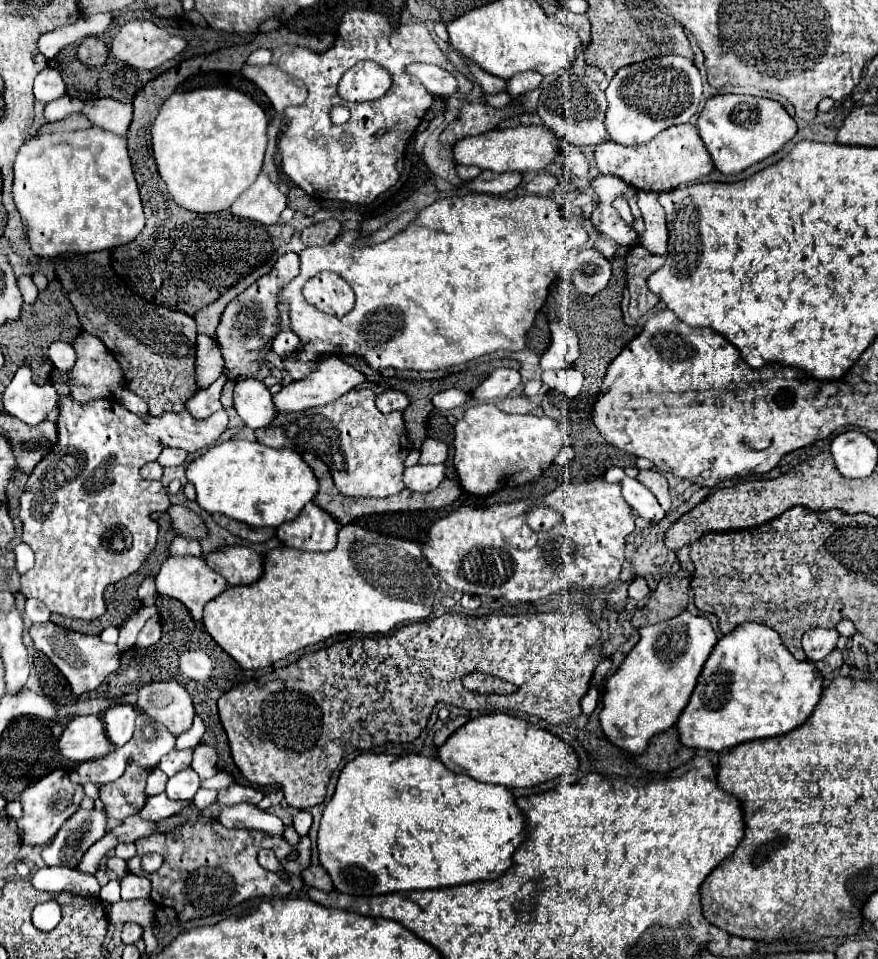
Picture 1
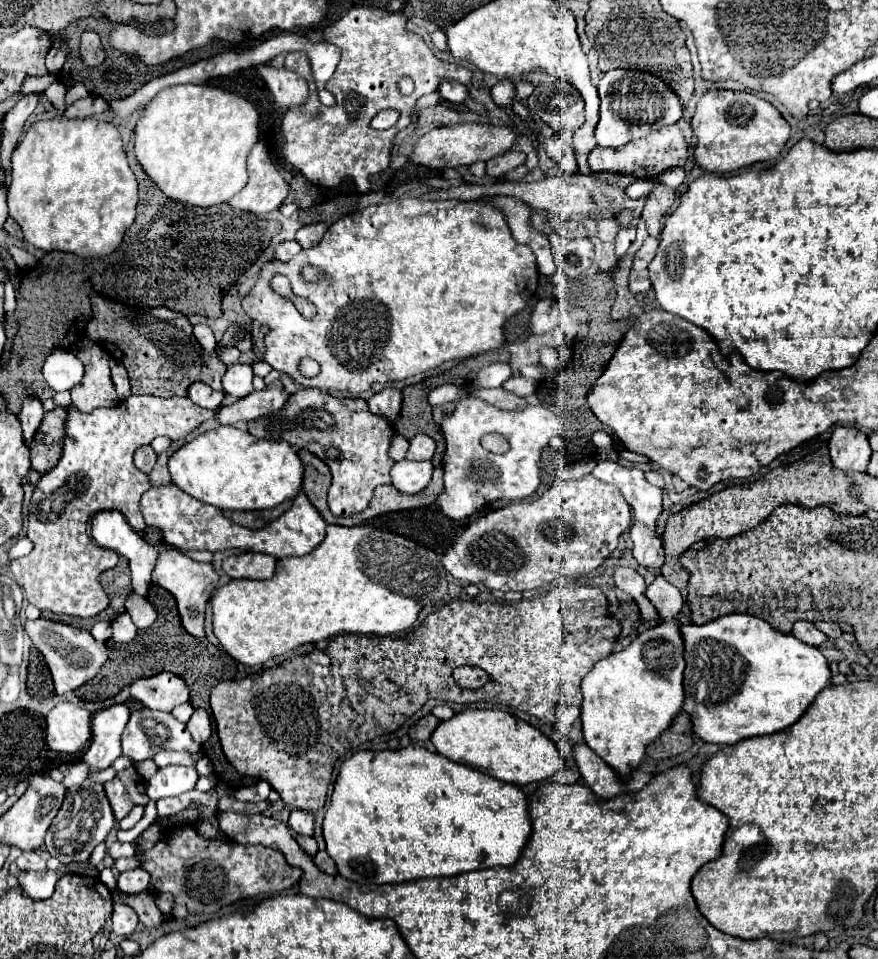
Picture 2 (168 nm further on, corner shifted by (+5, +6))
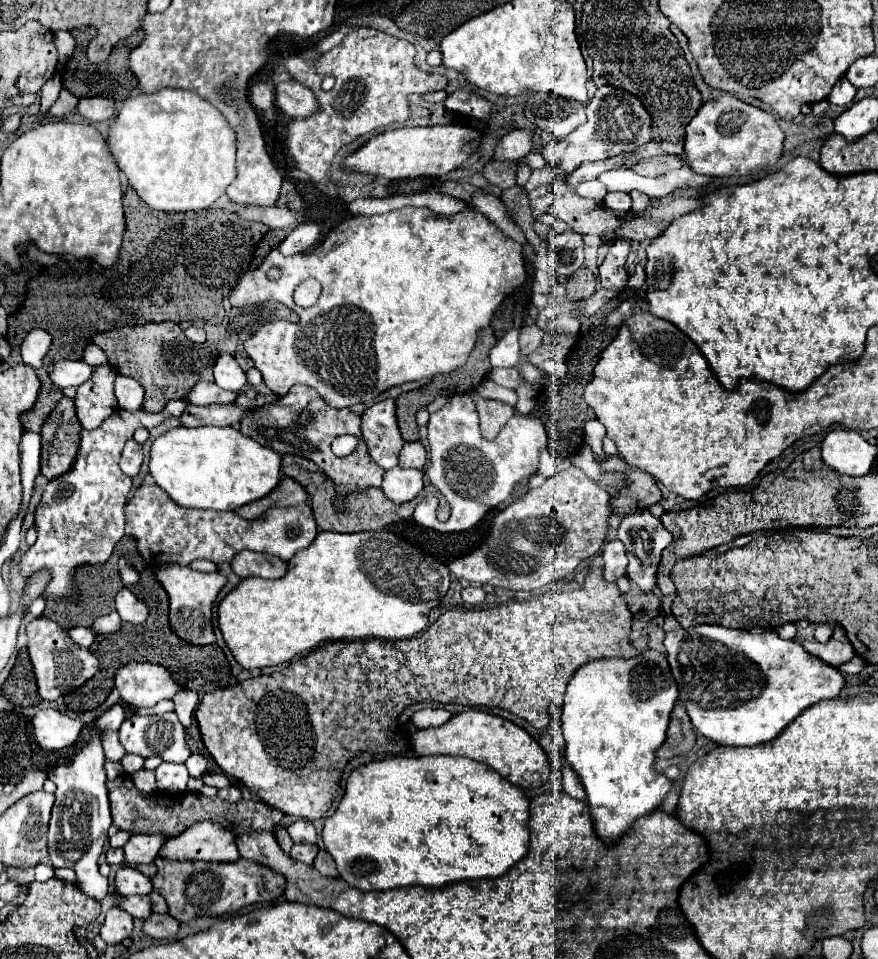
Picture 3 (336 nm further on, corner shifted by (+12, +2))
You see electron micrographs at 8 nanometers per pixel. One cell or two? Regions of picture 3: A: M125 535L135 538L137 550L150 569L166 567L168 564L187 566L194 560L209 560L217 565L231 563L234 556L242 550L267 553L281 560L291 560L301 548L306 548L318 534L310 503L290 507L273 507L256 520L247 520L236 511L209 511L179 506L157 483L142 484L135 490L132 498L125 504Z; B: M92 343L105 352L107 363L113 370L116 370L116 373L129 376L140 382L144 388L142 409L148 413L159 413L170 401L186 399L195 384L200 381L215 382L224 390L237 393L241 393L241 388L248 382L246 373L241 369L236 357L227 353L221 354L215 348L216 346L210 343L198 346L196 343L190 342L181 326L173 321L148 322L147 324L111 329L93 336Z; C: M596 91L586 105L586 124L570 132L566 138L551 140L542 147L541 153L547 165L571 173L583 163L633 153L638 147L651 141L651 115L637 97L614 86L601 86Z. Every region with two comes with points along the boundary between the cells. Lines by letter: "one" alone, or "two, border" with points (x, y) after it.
A: one
B: two, border (219, 352), (212, 365), (214, 381)
C: one

